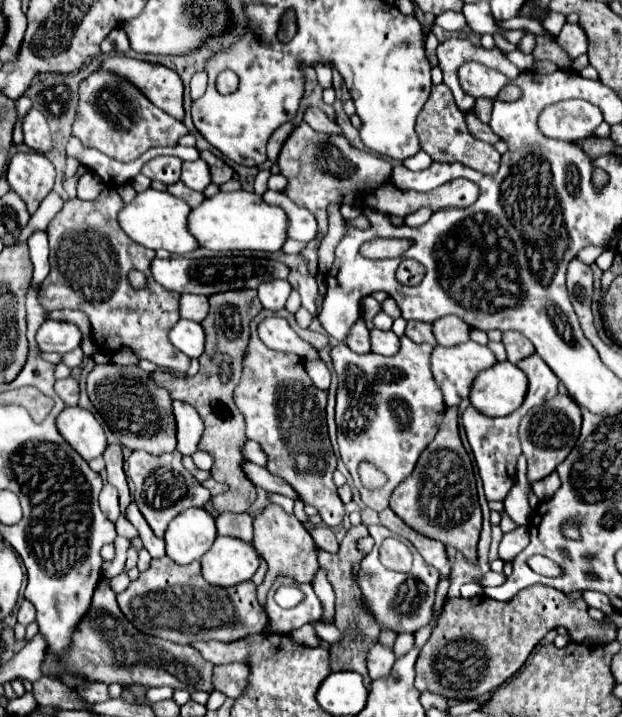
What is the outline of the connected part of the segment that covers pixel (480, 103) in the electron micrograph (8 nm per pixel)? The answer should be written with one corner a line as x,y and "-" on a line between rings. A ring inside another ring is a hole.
477,98
475,100
475,116
479,116
479,120
483,122
483,124
487,124
489,120
491,120
491,100
487,100
487,98

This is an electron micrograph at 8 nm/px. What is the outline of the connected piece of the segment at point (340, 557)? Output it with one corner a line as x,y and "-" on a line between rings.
363,524
352,526
340,543
337,554
329,554
329,552
317,548
317,558
319,558
319,566
327,572
327,580
331,582
331,586
335,590
335,596
337,596
337,602
335,602
335,626
343,634
343,642
331,646
331,668
333,668
333,672
337,672
337,670
359,672
363,676
367,688
369,688
371,678
367,674
365,656
367,656
367,650
373,646
373,642
379,638
381,628
379,628
377,620
373,620
373,614
367,612
365,600
361,600
361,588
357,588
357,582
353,580
353,574
351,574
353,564
361,562
365,558
365,554
357,548
357,542
361,538
365,538
365,536
369,536
367,526
363,526

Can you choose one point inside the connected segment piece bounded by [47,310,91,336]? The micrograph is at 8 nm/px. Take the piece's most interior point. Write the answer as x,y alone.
77,317

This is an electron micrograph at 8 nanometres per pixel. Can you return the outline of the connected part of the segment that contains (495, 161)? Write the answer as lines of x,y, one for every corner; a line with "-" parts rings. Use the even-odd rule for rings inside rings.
445,84
431,88
431,98
425,104
425,112
419,114
415,132
419,134
423,150
435,160
435,162
461,162
469,168
475,168
483,174
495,174
499,168
501,154
487,142
481,142
469,134
465,116
455,106
453,94

